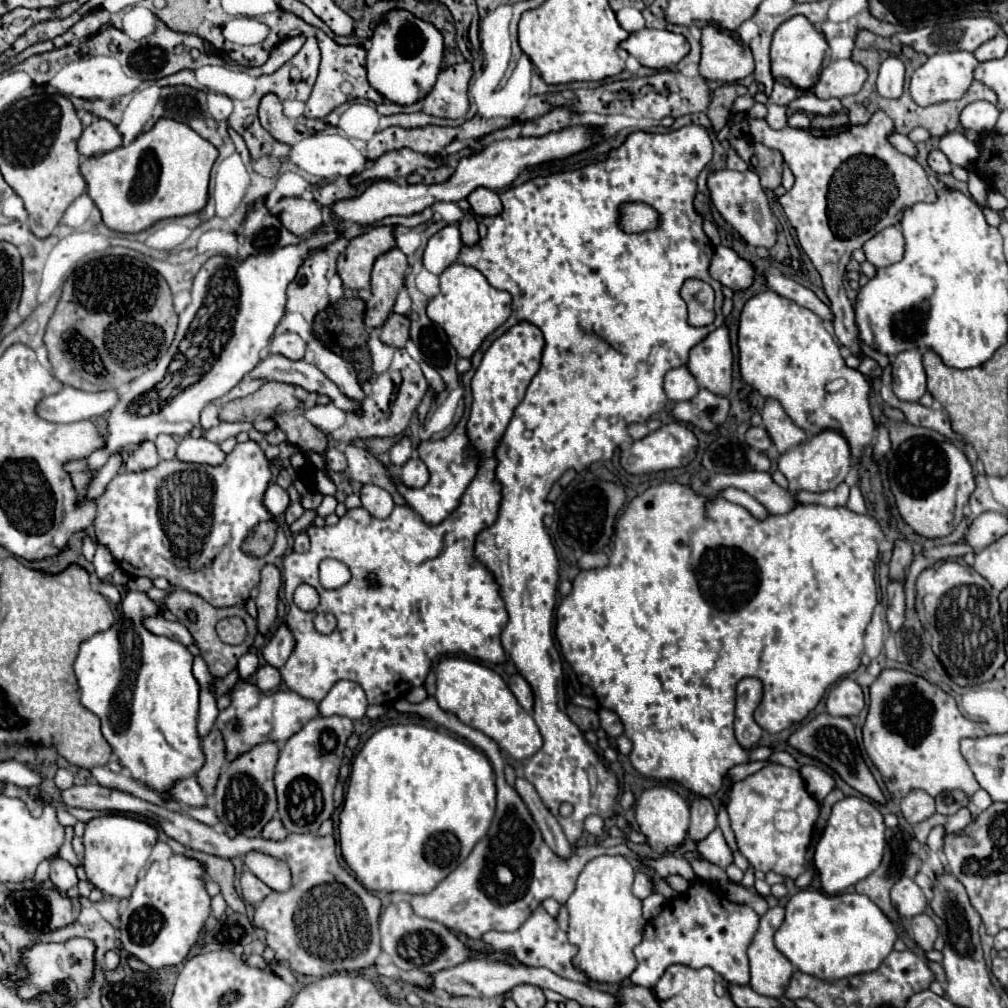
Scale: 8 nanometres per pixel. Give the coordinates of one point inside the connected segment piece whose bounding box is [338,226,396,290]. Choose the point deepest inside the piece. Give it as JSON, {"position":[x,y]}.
{"position":[355,264]}

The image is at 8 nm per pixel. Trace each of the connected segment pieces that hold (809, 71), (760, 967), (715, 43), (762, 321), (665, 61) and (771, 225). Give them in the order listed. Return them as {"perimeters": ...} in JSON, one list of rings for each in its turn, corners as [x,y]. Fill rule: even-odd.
{"perimeters":[[[[794,16],[786,20],[774,32],[774,40],[770,48],[774,80],[788,80],[792,86],[800,90],[810,90],[818,82],[818,74],[820,74],[820,66],[826,50],[828,50],[828,44],[824,36],[816,32],[814,26],[804,16]]],[[[782,906],[770,908],[760,918],[760,928],[758,928],[758,932],[756,932],[756,936],[754,936],[754,940],[752,940],[750,948],[748,948],[750,974],[752,974],[750,986],[752,986],[754,992],[758,992],[762,996],[770,996],[770,998],[782,998],[784,996],[784,992],[788,988],[788,982],[792,978],[792,972],[794,972],[790,960],[782,952],[778,952],[776,946],[774,946],[774,932],[782,926],[782,922],[784,922],[784,908]]],[[[718,26],[702,28],[700,76],[716,82],[736,82],[752,74],[755,68],[749,47],[736,34]]],[[[766,290],[752,296],[742,308],[738,350],[740,374],[746,384],[756,388],[764,398],[776,398],[792,422],[808,436],[834,430],[846,438],[854,458],[862,456],[876,430],[868,404],[870,386],[858,370],[844,364],[840,348],[832,334],[826,332],[822,318],[808,308]],[[836,378],[844,378],[846,386],[834,394],[826,392],[826,384]]],[[[642,28],[638,32],[632,32],[620,46],[628,54],[632,54],[642,66],[654,70],[674,66],[690,52],[688,40],[682,34],[654,28]]],[[[716,170],[708,174],[708,192],[714,208],[720,216],[750,244],[750,246],[764,246],[772,248],[776,244],[776,222],[768,206],[768,198],[760,186],[758,176],[752,170],[736,172],[736,170]]]]}

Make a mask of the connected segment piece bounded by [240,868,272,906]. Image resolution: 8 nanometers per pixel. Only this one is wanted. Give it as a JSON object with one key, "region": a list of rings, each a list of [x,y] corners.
{"region":[[[244,868],[242,876],[240,876],[240,888],[242,888],[242,896],[244,896],[244,902],[246,904],[260,904],[272,890],[262,882],[258,880],[248,868]]]}

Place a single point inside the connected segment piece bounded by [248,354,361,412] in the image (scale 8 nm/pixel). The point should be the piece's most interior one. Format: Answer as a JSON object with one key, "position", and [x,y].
{"position":[276,367]}

